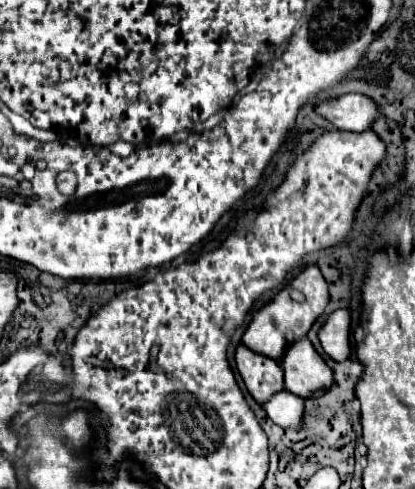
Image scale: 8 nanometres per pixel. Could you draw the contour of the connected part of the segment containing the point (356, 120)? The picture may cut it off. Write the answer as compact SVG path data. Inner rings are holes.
M343 94L339 98L317 102L315 112L327 122L331 122L337 130L349 132L367 130L379 114L377 104L363 94Z

